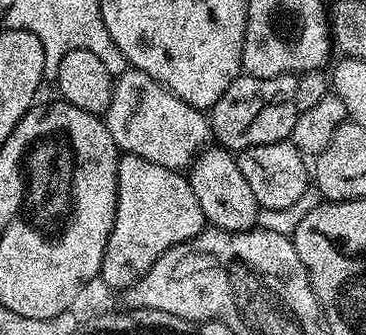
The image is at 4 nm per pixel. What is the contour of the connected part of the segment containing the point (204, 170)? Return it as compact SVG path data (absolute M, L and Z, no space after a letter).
M210 146L203 155L194 160L187 172L191 190L195 190L195 198L199 198L199 206L203 210L206 221L214 228L222 228L228 232L246 232L249 228L258 227L257 212L259 205L255 194L251 194L251 186L247 186L247 178L243 178L243 170L239 170L237 158L227 148Z

